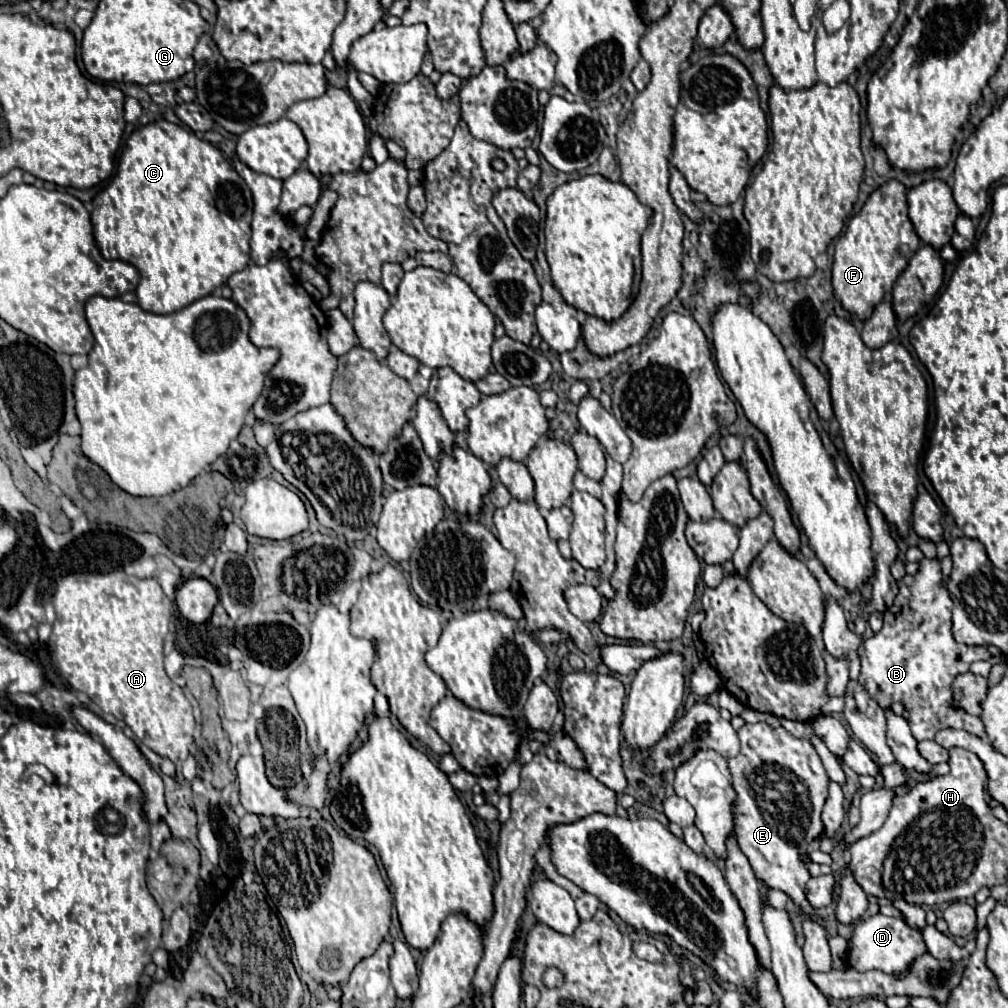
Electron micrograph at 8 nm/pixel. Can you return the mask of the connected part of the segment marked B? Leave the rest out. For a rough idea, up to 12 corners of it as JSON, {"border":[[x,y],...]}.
{"border":[[941,561],[899,581],[895,621],[857,649],[859,683],[901,701],[917,741],[987,737],[951,683],[987,647],[953,639]]}

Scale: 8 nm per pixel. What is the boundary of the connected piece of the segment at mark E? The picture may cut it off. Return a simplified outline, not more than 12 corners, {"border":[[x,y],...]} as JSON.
{"border":[[765,723],[727,759],[735,837],[759,881],[805,899],[827,773]]}

